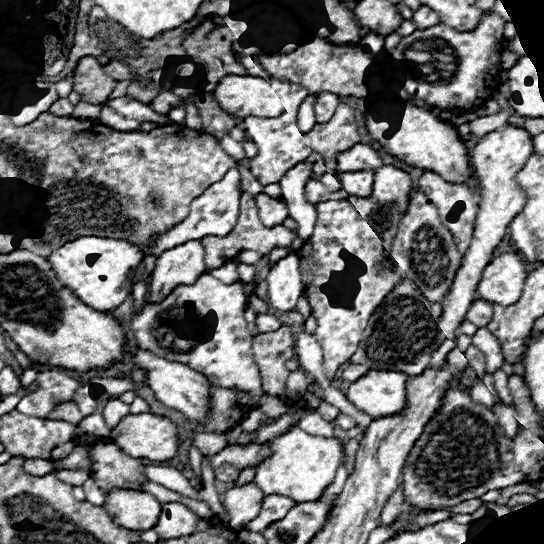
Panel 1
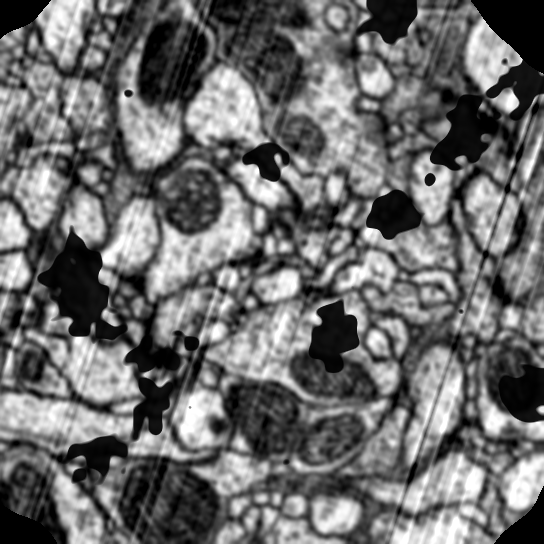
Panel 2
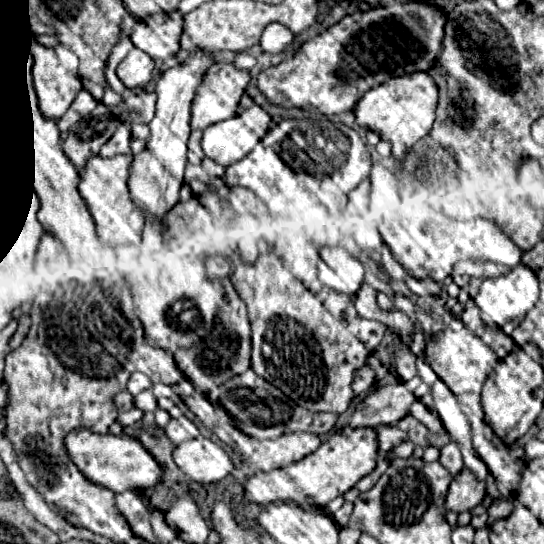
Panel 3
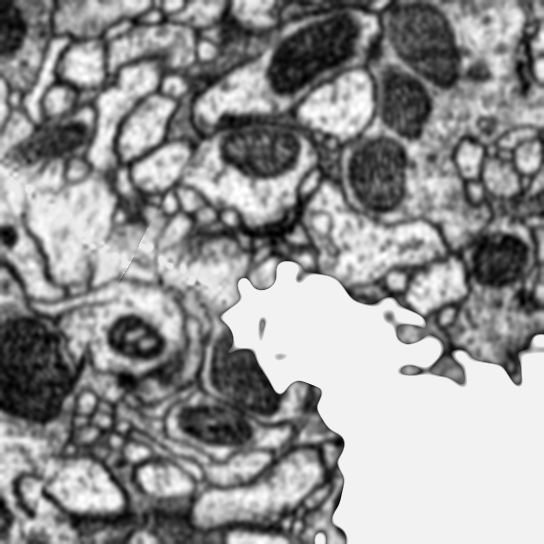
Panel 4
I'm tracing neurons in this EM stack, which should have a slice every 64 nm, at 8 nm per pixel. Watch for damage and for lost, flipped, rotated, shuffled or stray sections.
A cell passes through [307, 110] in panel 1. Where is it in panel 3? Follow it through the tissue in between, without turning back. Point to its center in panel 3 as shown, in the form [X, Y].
[455, 424]

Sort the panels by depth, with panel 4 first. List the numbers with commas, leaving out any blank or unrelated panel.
4, 3, 2, 1

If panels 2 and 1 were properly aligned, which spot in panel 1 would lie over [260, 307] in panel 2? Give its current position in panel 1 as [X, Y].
[299, 300]

